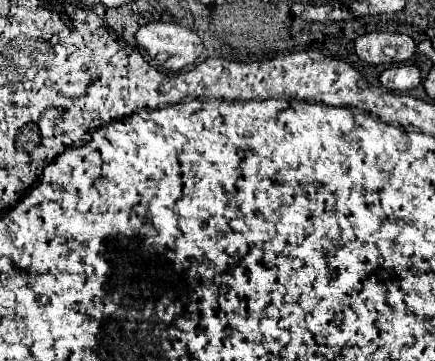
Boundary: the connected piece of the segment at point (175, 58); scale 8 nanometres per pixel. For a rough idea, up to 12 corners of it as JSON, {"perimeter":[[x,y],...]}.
{"perimeter":[[147,23],[135,39],[171,73],[193,65],[203,43],[193,31]]}

